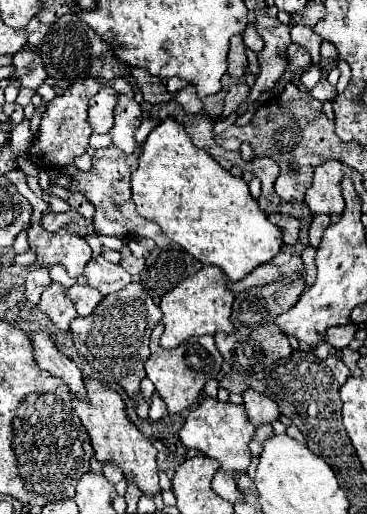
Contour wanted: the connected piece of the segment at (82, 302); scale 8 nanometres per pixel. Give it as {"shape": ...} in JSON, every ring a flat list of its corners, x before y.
{"shape":[[73,285,65,291,65,295,73,301,73,305,77,307,77,313,81,317,91,315,93,309,99,305,99,301,103,297,99,291,95,291,93,287,87,287,87,285,85,287,83,285]]}

